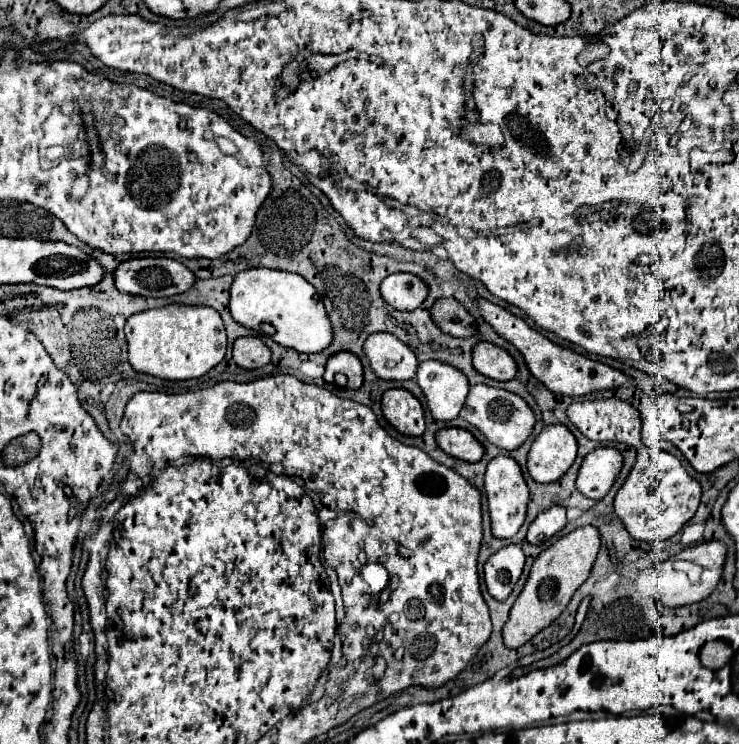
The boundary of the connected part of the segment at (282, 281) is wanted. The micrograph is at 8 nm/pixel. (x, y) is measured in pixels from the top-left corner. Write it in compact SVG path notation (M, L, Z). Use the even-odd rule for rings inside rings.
M265 267L237 273L231 285L229 309L233 319L249 329L257 331L263 323L273 325L277 329L273 339L279 345L291 347L299 353L321 353L333 343L333 325L329 323L321 297L317 295L315 287L297 273Z

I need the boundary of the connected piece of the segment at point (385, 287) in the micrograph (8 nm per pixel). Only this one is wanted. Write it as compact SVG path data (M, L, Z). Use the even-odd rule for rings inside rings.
M393 273L381 283L381 295L393 309L413 311L427 299L429 287L413 273Z

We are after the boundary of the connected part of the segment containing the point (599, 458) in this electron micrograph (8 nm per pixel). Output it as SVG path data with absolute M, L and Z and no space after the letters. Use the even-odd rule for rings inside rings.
M597 447L585 459L577 475L577 489L591 499L603 499L623 469L623 453L615 447Z

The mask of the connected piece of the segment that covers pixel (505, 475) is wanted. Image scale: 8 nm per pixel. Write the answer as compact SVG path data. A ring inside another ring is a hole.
M499 455L491 459L487 465L487 473L485 473L485 491L489 497L489 515L491 515L493 535L499 539L513 537L525 521L527 503L529 503L529 489L523 479L519 463L507 455Z

